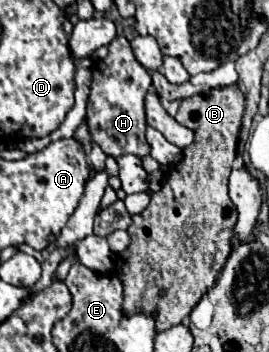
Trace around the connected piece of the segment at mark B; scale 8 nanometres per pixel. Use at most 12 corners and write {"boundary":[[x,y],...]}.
{"boundary":[[244,94],[180,102],[172,194],[132,216],[126,316],[182,324],[230,256]]}

